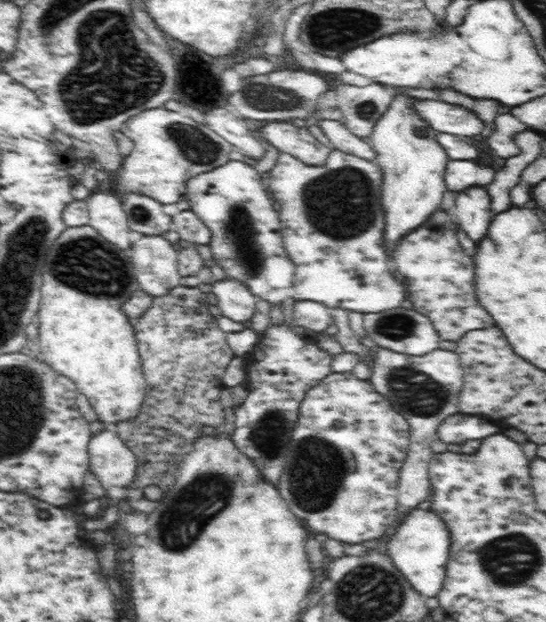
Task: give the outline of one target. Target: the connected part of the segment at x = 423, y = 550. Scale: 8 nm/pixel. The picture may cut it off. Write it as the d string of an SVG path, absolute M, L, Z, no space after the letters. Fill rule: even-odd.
M416 508L398 525L395 533L386 543L386 556L399 575L406 579L407 585L414 588L417 595L434 597L442 589L445 566L448 559L448 526L434 512Z

